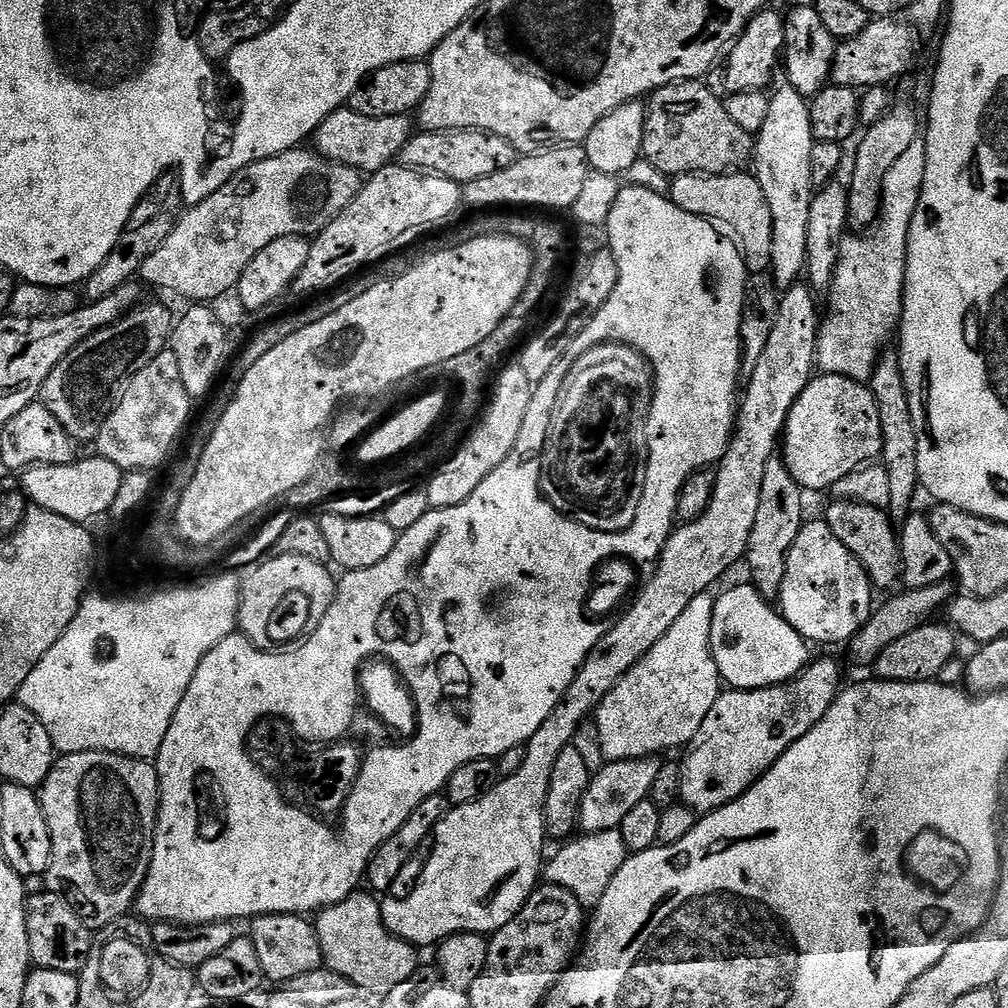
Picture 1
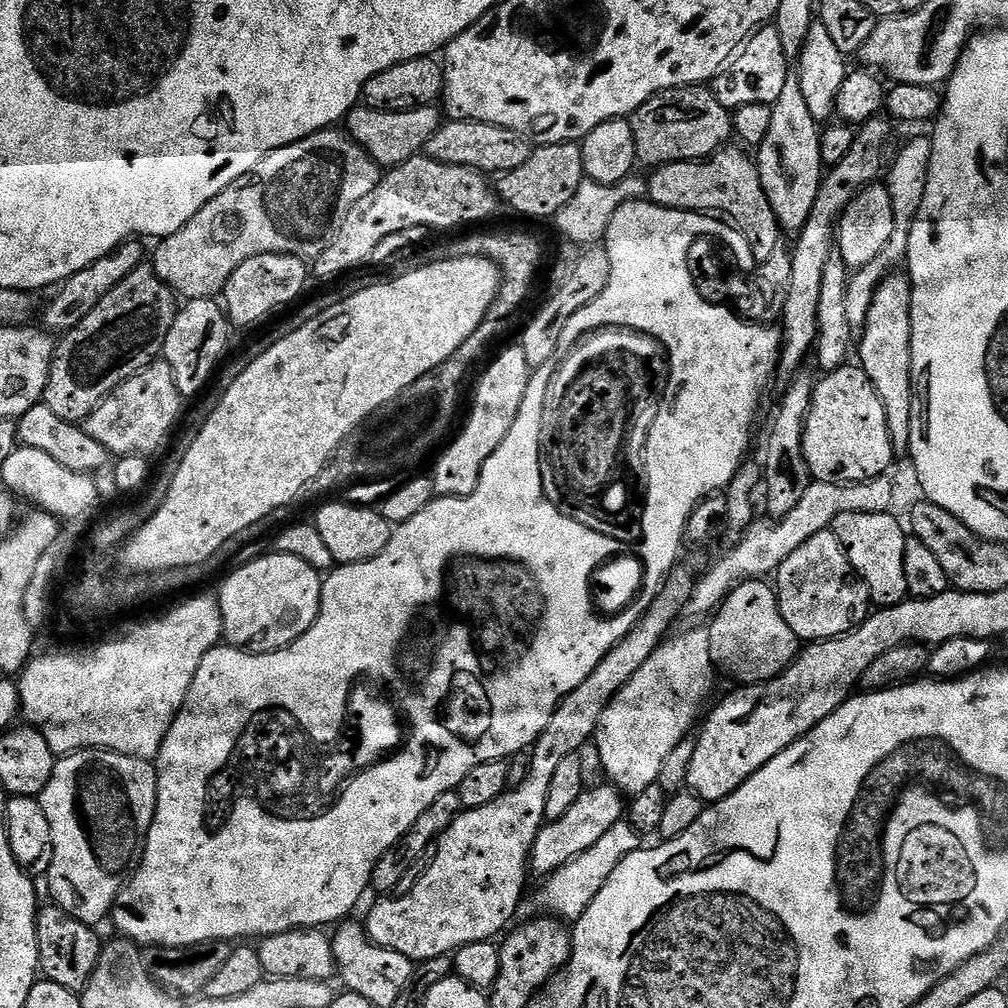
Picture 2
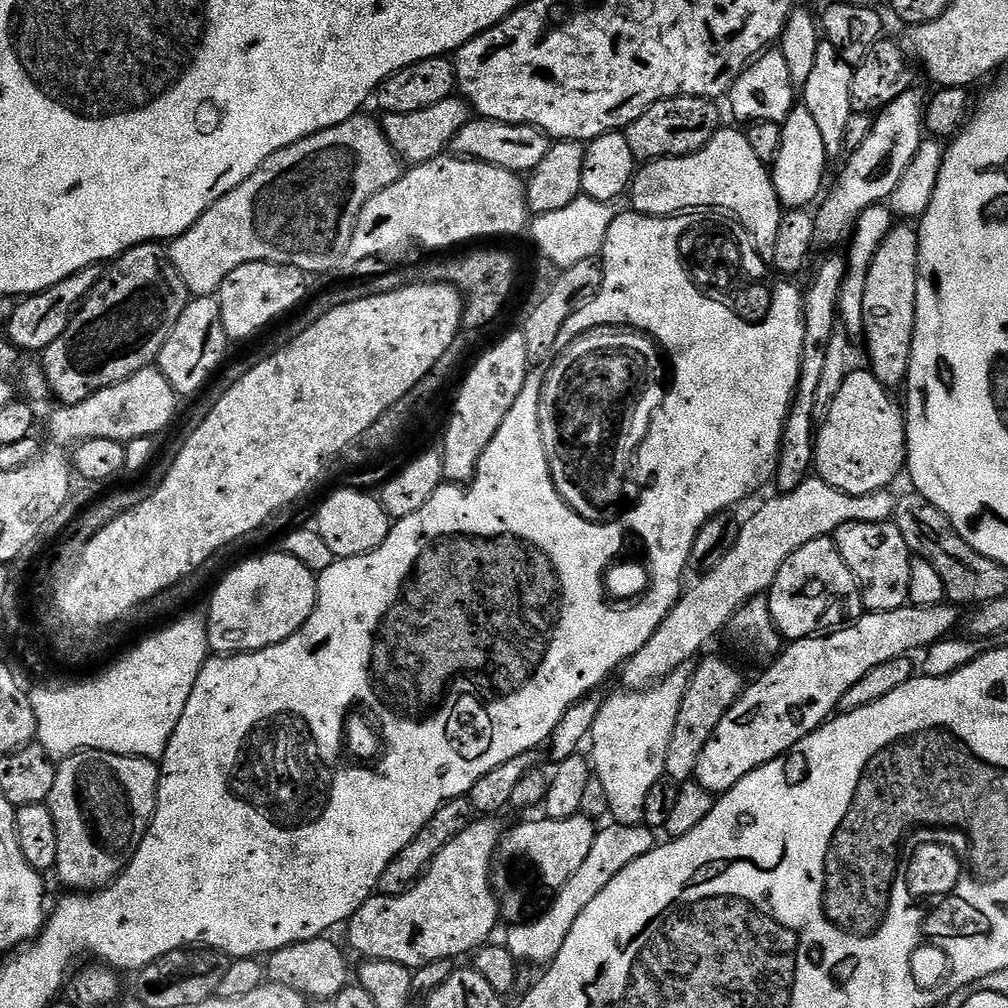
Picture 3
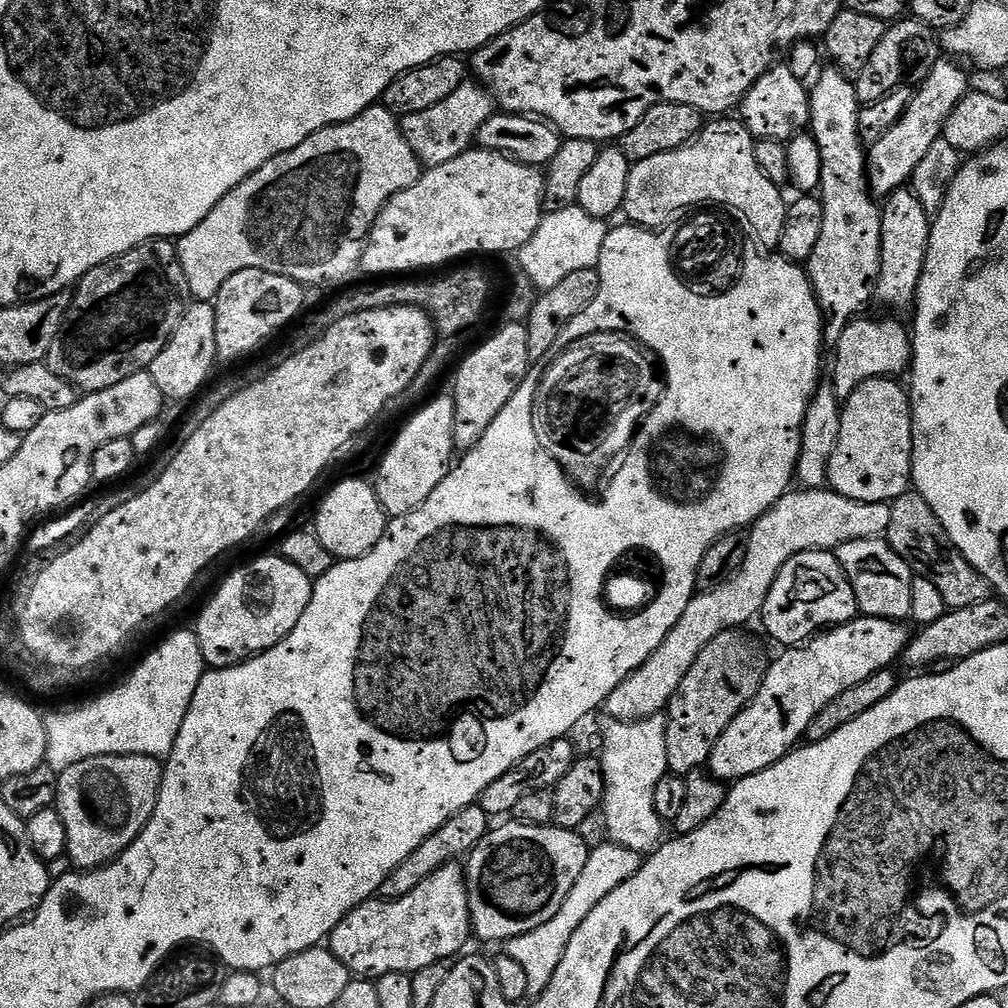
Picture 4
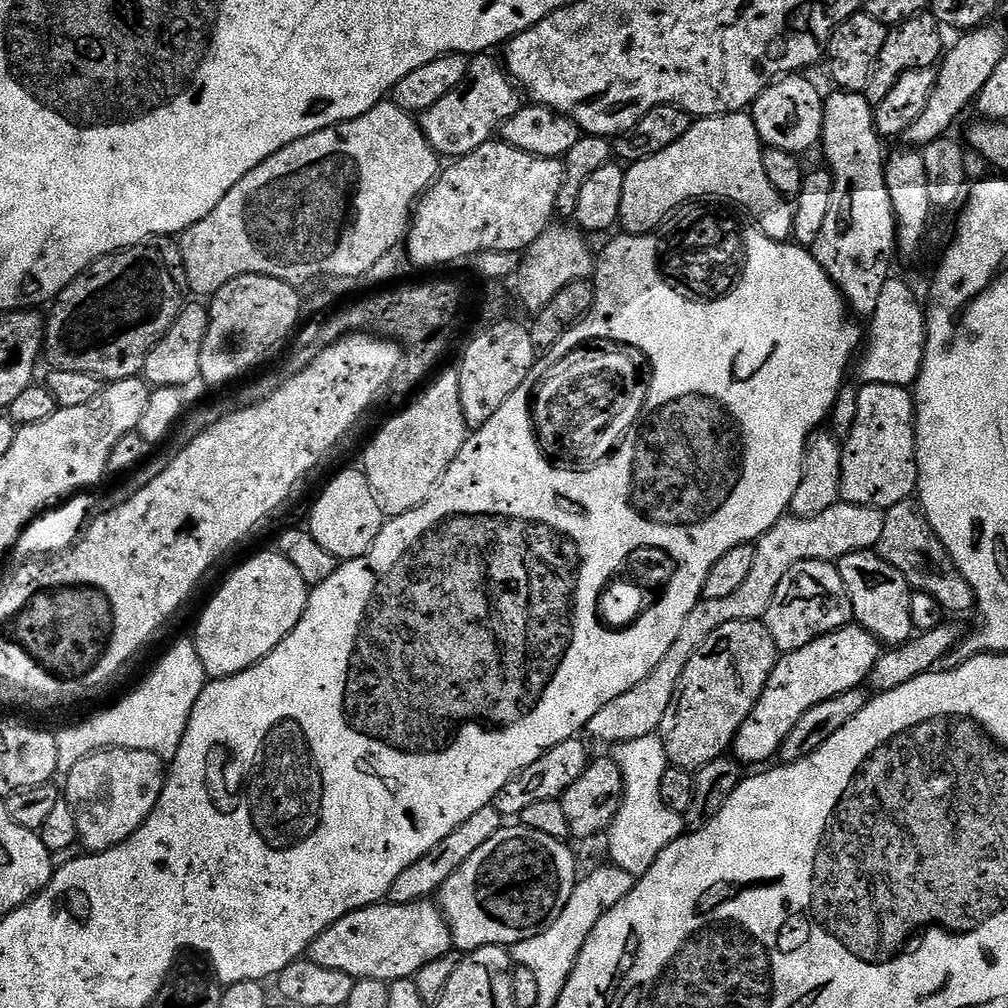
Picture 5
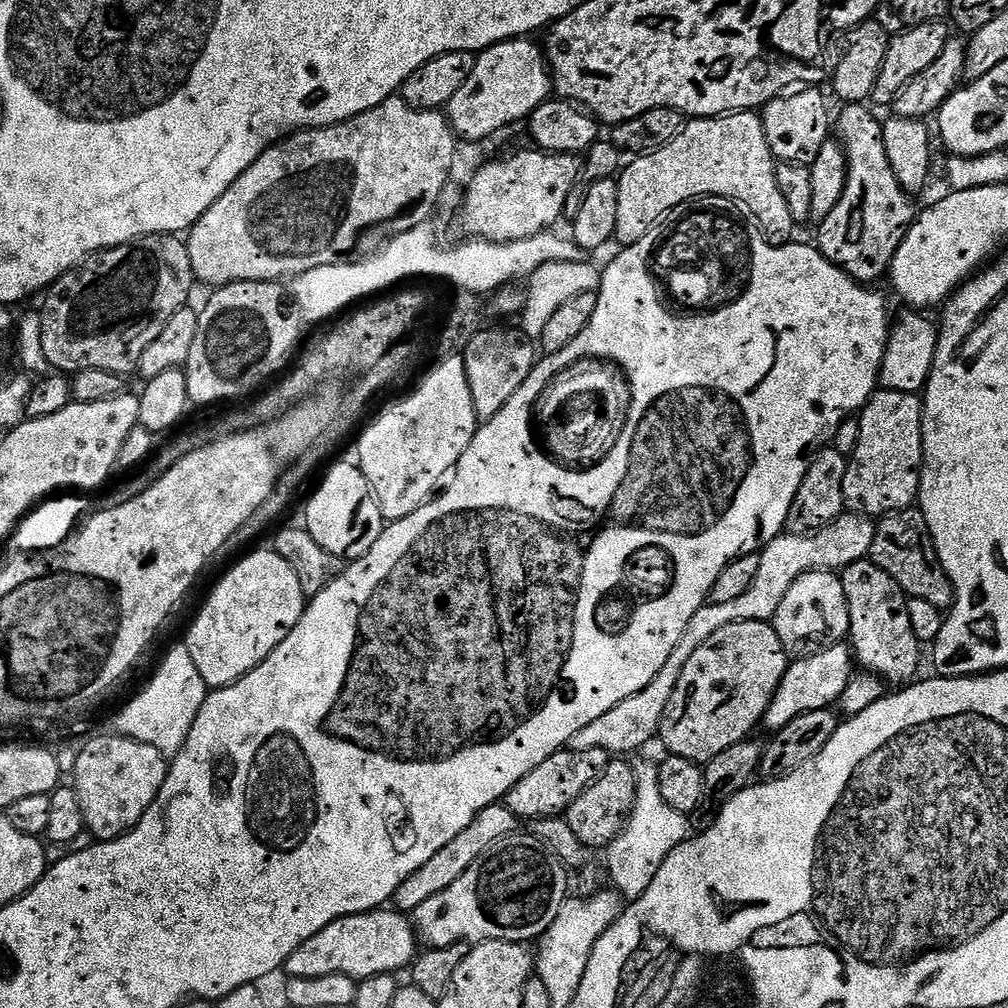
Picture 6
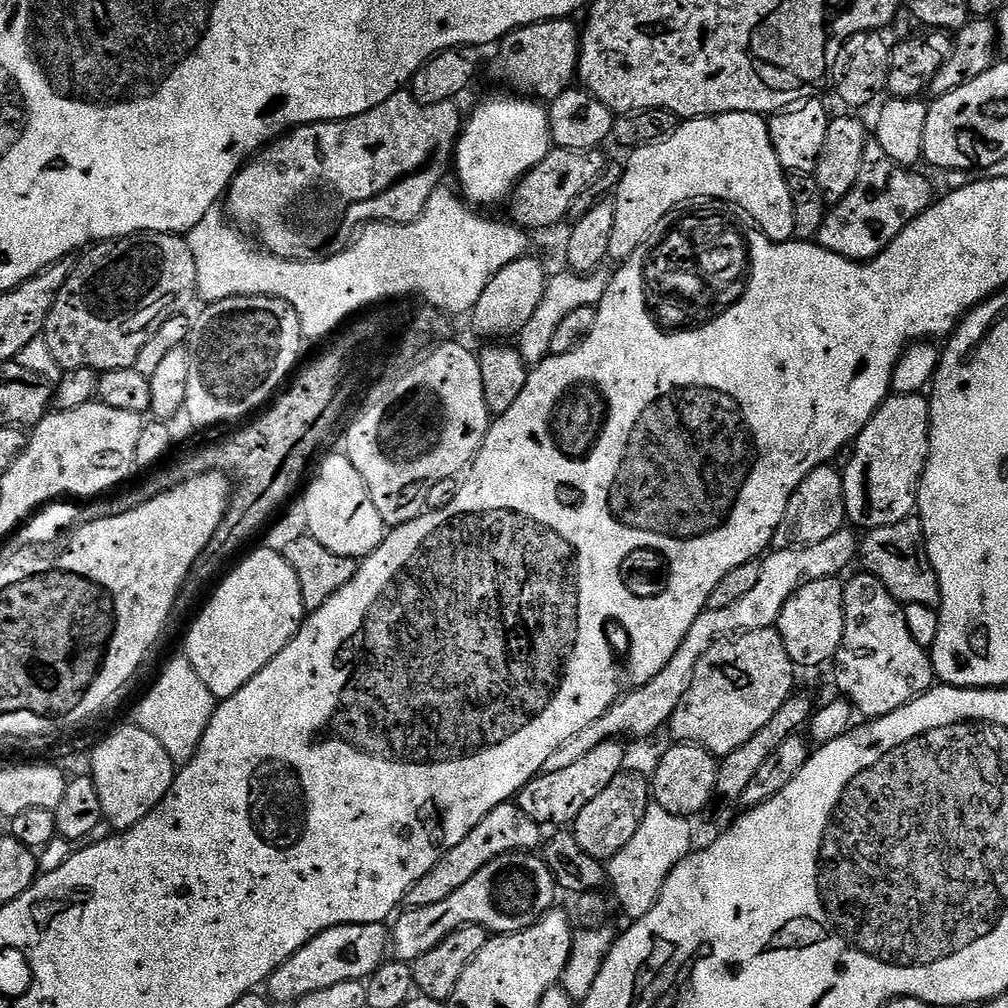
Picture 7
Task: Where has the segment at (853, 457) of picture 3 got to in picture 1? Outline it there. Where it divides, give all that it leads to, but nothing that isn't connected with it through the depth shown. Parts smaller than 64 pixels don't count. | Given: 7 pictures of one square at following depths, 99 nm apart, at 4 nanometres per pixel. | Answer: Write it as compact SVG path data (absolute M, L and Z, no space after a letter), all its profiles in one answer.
M817 374L813 376L812 381L806 386L806 390L802 390L802 394L798 398L798 402L794 402L794 406L788 415L788 421L784 427L782 437L782 459L784 464L790 470L790 474L794 474L794 482L798 482L800 487L809 493L830 490L838 482L842 482L842 478L846 478L846 474L855 472L857 468L864 467L865 464L875 461L879 457L882 450L882 422L878 422L878 406L874 402L874 394L871 387L867 383L859 380L851 380L845 376L830 376L827 374Z

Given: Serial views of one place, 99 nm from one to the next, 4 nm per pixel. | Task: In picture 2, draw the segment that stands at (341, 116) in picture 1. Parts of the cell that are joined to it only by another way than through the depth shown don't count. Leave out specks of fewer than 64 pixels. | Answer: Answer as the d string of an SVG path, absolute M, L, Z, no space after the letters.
M357 106L346 117L347 136L352 139L381 169L397 168L410 158L421 155L427 149L430 138L439 130L442 123L442 112L436 106L422 106L418 110L374 110L367 106Z

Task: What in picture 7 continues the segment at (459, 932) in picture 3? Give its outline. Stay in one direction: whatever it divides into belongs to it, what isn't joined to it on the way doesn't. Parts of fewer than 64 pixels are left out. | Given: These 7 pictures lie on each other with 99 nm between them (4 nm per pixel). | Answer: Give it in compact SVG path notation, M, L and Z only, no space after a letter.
M343 924L327 928L272 972L266 981L267 995L277 1005L291 1005L314 990L334 986L343 980L367 981L385 963L389 952L390 932L384 924Z

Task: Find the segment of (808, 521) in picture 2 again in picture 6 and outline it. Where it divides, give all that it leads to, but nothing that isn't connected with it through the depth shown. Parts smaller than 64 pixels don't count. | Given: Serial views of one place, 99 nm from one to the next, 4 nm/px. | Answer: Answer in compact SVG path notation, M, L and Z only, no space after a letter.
M845 514L839 516L834 522L830 522L825 528L819 528L817 532L806 536L793 536L781 534L775 536L770 543L759 553L758 574L754 577L754 583L746 594L730 602L721 604L707 603L690 618L690 626L678 638L678 646L666 658L666 666L654 674L654 682L638 694L630 694L626 702L618 702L614 710L602 714L590 722L590 726L582 726L574 738L570 738L568 748L573 752L585 752L586 750L606 750L609 754L628 754L624 752L636 752L639 748L647 746L651 740L657 739L662 714L666 714L666 706L670 703L670 697L674 694L674 686L678 686L678 678L682 678L682 668L686 662L690 662L690 654L710 638L710 634L718 634L722 626L730 626L734 622L746 622L747 620L762 620L770 622L776 617L778 606L782 606L782 598L786 598L786 590L794 584L803 572L834 572L848 568L854 562L865 559L868 556L870 546L874 546L874 534L876 524L869 517L859 514Z

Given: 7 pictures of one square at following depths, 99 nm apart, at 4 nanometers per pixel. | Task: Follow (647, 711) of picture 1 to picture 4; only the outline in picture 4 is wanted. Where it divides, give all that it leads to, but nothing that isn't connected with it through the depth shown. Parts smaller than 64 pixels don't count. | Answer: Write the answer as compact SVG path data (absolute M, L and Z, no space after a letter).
M663 715L645 720L607 721L604 741L598 759L604 771L604 803L608 838L611 843L621 844L641 854L653 851L665 839L665 821L654 810L654 790L662 778L669 775L666 762L666 726Z

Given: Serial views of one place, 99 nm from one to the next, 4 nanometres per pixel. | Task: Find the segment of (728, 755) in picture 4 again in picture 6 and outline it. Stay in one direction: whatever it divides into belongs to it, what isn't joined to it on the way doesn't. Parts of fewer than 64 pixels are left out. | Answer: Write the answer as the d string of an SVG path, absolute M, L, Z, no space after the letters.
M847 643L831 644L813 656L801 656L793 659L788 665L786 674L770 702L762 721L763 727L769 728L769 733L775 734L782 730L798 714L806 714L810 710L832 708L839 701L842 690L854 675L854 657Z

